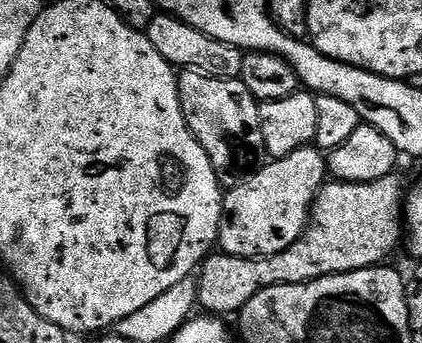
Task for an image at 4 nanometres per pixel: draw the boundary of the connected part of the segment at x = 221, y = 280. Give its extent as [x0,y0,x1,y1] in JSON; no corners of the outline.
[197,171,405,318]

